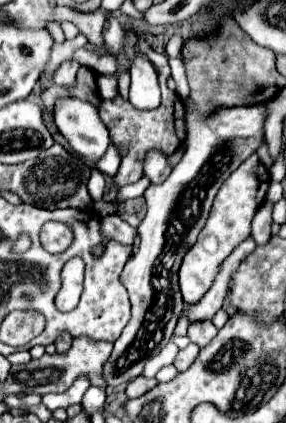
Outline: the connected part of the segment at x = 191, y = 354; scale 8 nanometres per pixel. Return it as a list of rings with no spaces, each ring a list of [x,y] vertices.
[[[189,343],[185,349],[181,349],[181,351],[177,353],[175,361],[173,361],[173,365],[177,367],[177,371],[185,371],[185,369],[189,369],[191,363],[195,361],[197,353],[199,353],[199,347],[197,347],[195,343]]]

